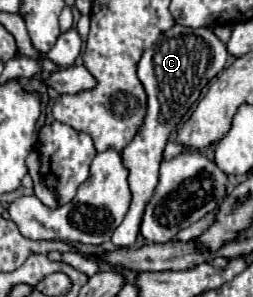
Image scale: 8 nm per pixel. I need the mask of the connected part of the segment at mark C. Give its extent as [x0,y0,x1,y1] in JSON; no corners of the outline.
[111,25,227,247]

